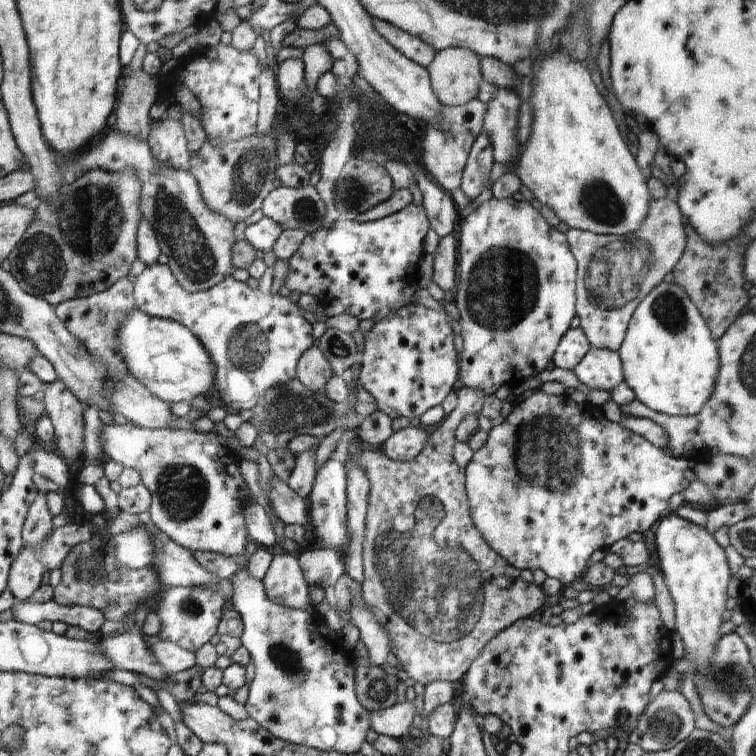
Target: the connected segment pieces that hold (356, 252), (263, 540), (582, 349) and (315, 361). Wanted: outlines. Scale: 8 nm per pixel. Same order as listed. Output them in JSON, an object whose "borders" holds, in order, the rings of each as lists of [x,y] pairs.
{"borders":[[[[410,203],[402,210],[375,221],[358,222],[338,220],[332,221],[327,227],[307,234],[298,246],[298,250],[287,260],[288,272],[284,284],[291,292],[312,294],[326,306],[336,299],[342,302],[345,312],[355,316],[359,321],[374,320],[375,323],[384,320],[402,307],[406,300],[402,290],[413,281],[410,262],[416,260],[414,254],[420,250],[422,236],[428,230],[425,208]]],[[[256,501],[247,503],[245,508],[246,522],[254,546],[272,548],[277,544],[277,535],[265,507]]],[[[576,325],[567,330],[560,339],[558,350],[554,353],[555,366],[562,370],[572,370],[592,350],[585,332]]],[[[317,346],[309,348],[298,361],[297,377],[312,392],[324,393],[325,382],[332,376],[330,363]]]]}

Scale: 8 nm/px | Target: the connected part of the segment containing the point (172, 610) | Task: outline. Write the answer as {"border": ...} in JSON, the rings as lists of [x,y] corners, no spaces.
{"border":[[[170,585],[161,586],[161,595],[157,596],[157,607],[154,608],[154,612],[160,618],[160,632],[157,636],[161,641],[170,641],[172,644],[181,646],[186,650],[193,653],[204,646],[206,642],[212,642],[210,638],[216,634],[216,626],[220,624],[220,616],[222,616],[222,610],[224,610],[224,593],[218,587],[209,587],[206,585],[197,587],[174,587]]]}

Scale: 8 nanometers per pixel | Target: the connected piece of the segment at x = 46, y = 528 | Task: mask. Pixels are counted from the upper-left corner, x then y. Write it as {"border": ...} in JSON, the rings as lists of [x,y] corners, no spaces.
{"border":[[[38,490],[22,527],[21,535],[24,546],[35,547],[42,544],[55,523],[54,517],[50,515],[48,505],[46,505],[46,494]]]}

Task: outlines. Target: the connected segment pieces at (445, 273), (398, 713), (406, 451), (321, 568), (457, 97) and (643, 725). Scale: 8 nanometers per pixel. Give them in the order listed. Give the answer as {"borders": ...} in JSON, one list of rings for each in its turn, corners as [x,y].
{"borders":[[[[452,235],[441,238],[436,251],[433,252],[432,280],[444,292],[450,292],[457,286],[458,242]]],[[[407,700],[404,703],[396,703],[390,708],[371,712],[369,725],[379,735],[398,740],[401,736],[414,732],[411,724],[416,713],[414,704]]],[[[410,425],[393,432],[384,442],[382,449],[387,457],[395,461],[416,459],[429,442],[428,431],[423,426]]],[[[330,549],[303,550],[297,554],[304,580],[309,586],[326,589],[345,573],[343,552]]],[[[450,47],[436,51],[427,69],[441,104],[458,106],[476,99],[484,81],[480,66],[481,57],[470,49]]],[[[663,689],[640,716],[637,730],[629,734],[628,742],[638,744],[646,753],[668,750],[690,736],[695,729],[695,716],[688,700],[680,691]]]]}

